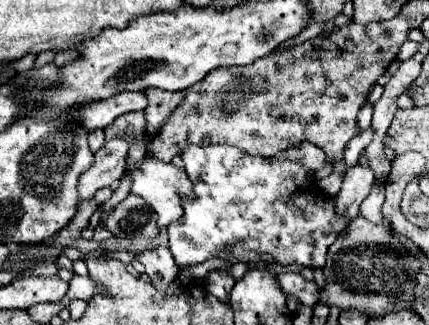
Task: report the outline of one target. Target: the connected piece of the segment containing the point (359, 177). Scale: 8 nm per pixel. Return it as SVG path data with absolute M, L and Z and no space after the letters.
M353 166L345 172L343 186L339 194L335 196L335 208L337 216L345 216L347 220L353 220L359 216L359 204L367 198L375 184L373 170L369 166Z

